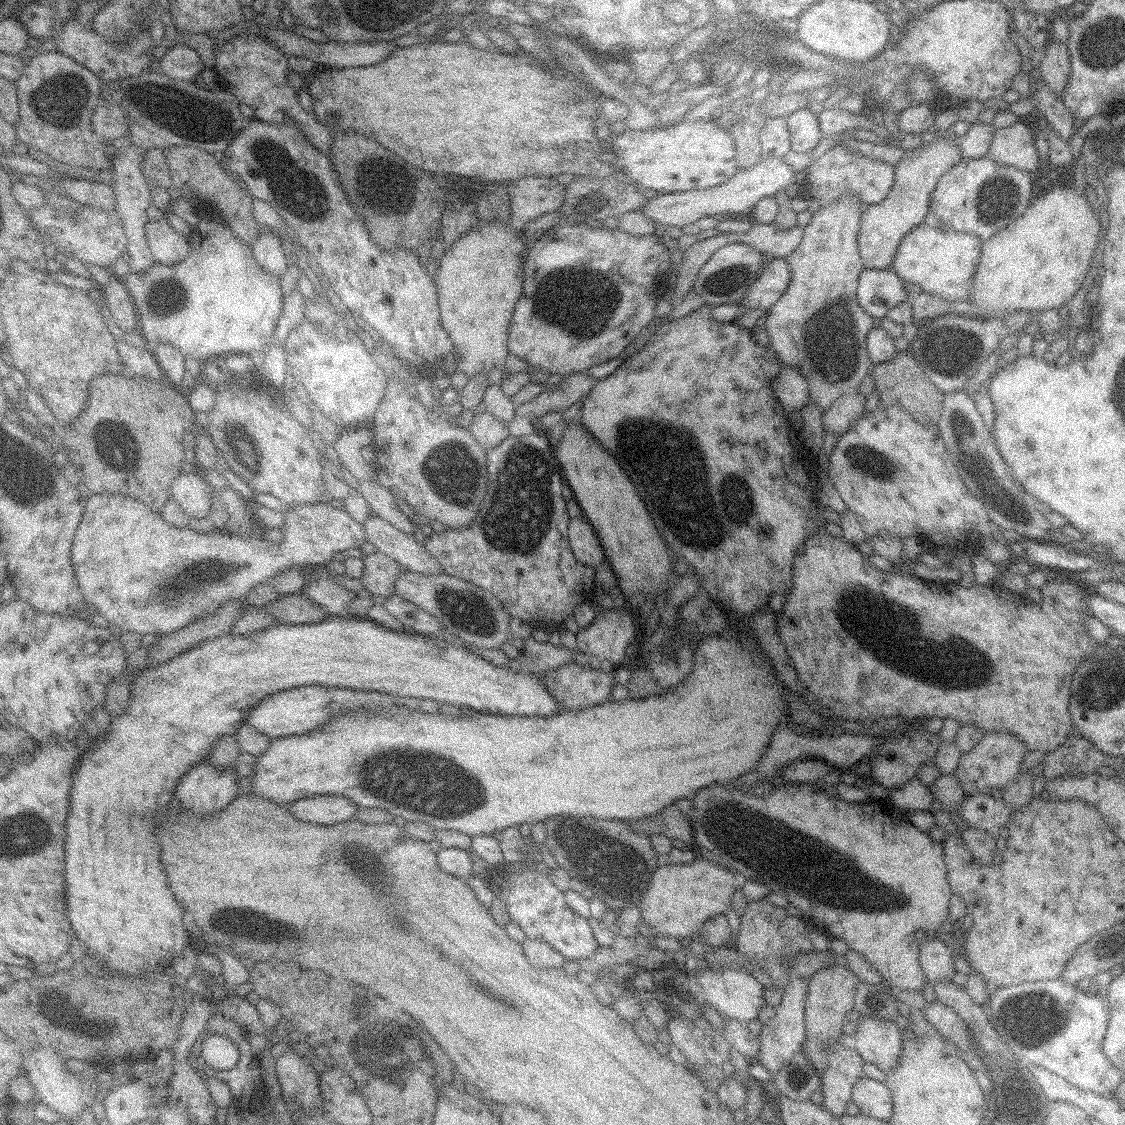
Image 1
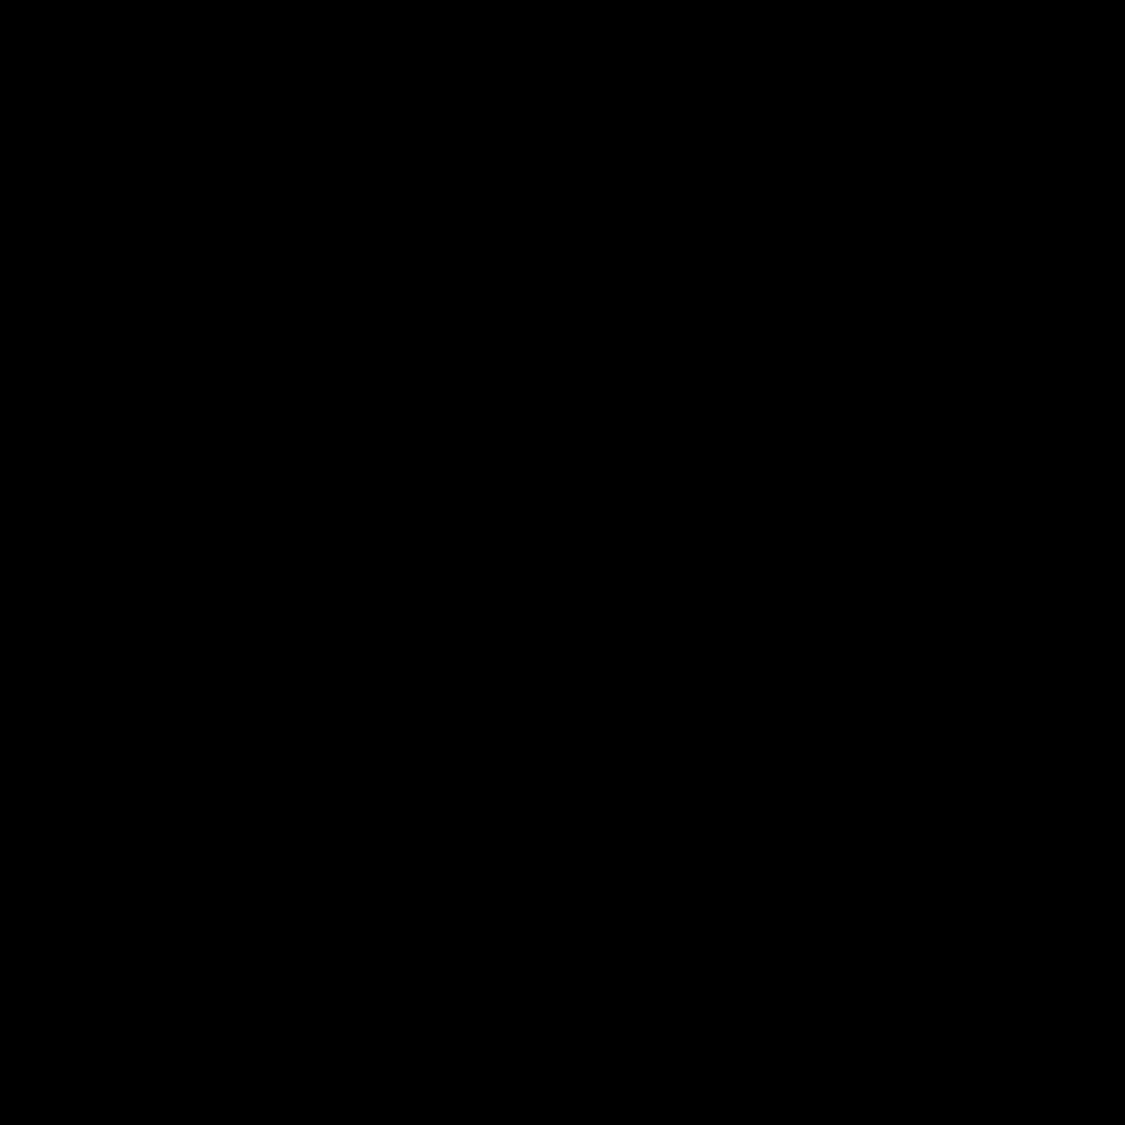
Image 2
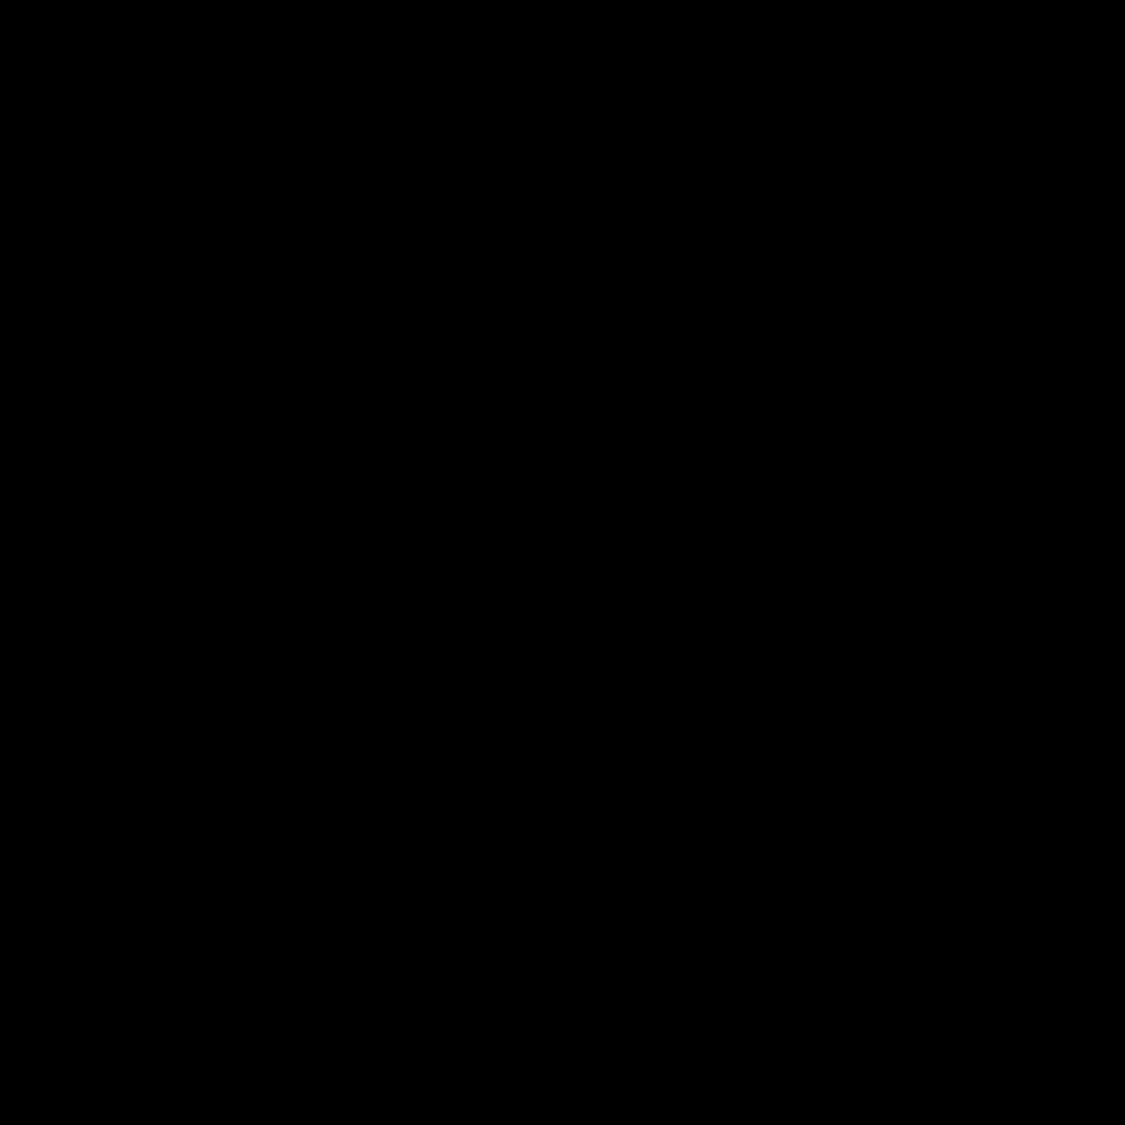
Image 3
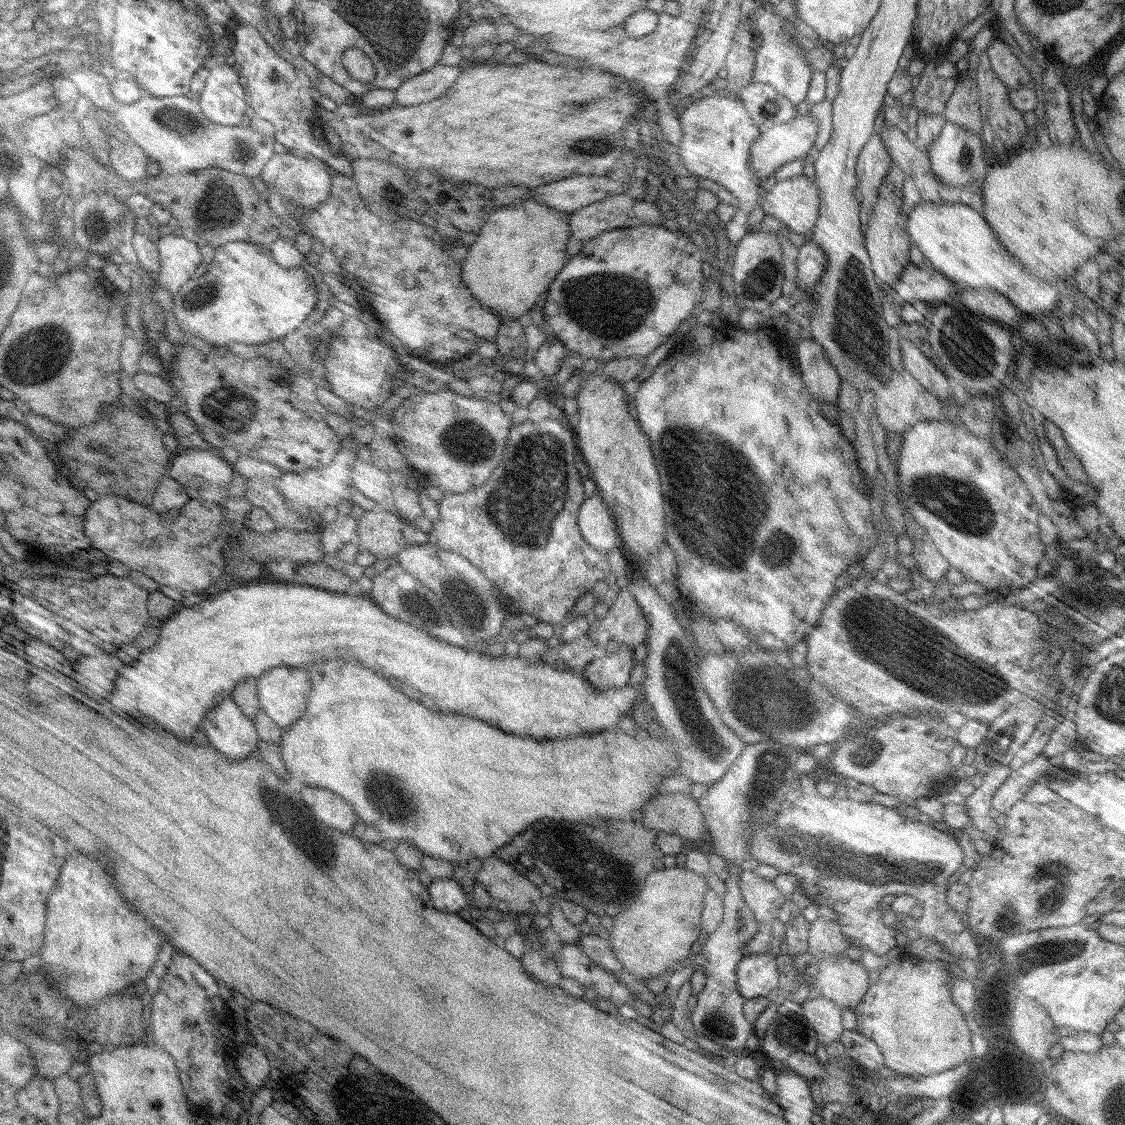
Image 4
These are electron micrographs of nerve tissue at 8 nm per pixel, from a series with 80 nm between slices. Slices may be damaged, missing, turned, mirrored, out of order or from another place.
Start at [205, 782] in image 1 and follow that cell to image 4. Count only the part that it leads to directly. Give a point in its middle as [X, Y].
[228, 729]

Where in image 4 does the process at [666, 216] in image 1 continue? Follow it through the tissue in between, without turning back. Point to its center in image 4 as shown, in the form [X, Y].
[772, 149]

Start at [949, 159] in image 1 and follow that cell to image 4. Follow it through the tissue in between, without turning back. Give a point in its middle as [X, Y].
[887, 249]

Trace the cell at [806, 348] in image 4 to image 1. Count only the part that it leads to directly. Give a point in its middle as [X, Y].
[790, 389]

